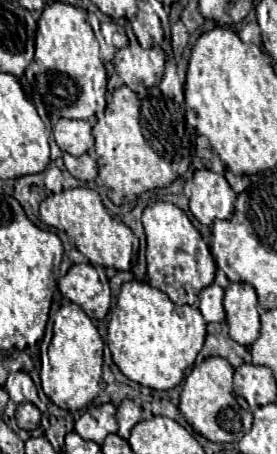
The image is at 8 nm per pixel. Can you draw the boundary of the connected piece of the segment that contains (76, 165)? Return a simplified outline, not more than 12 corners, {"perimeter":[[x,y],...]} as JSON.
{"perimeter":[[62,154],[66,170],[90,182],[98,176],[96,160],[90,154]]}

